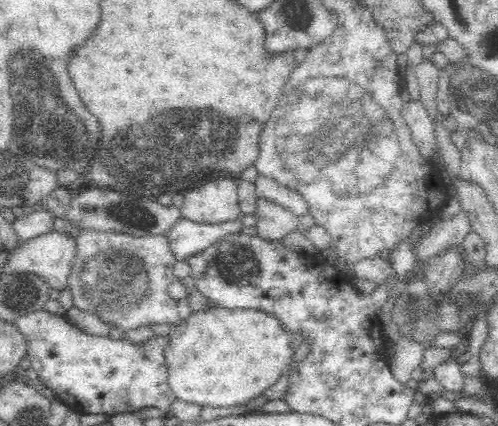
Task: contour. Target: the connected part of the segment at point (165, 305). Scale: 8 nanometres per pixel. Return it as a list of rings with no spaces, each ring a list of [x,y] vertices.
[[[85,227],[79,230],[76,242],[77,257],[75,257],[75,260],[77,261],[73,263],[72,274],[68,281],[68,287],[71,289],[74,306],[77,307],[77,309],[94,314],[105,324],[109,325],[109,327],[115,326],[119,330],[133,329],[133,327],[141,327],[141,325],[147,325],[147,323],[150,323],[151,325],[157,325],[159,323],[177,324],[191,315],[191,308],[185,301],[172,299],[167,292],[169,284],[176,281],[174,277],[174,266],[177,259],[175,258],[175,253],[171,252],[170,240],[167,239],[166,234],[144,235],[137,237],[129,233],[119,233],[118,231],[99,231],[98,229],[87,229]]]

